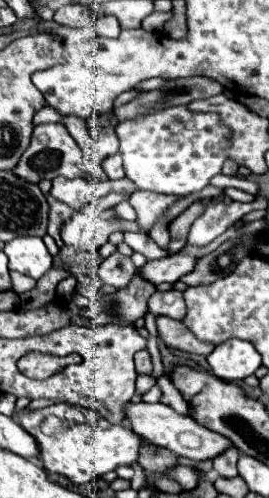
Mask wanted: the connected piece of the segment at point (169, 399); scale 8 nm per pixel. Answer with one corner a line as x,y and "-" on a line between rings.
165,373
157,379
157,385
163,389
161,401
163,401
165,405
169,405
169,407
173,408
177,413
181,413
181,415
187,415
187,413
189,413
189,403
183,399
183,395
175,389
175,385
171,383
171,379
169,379

